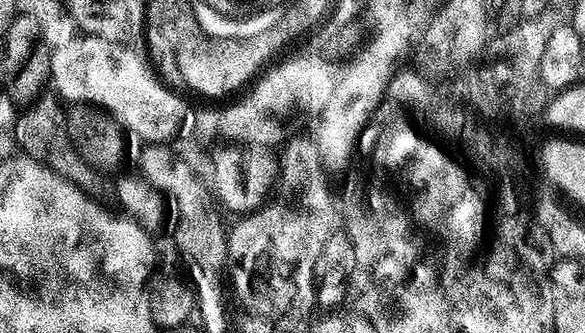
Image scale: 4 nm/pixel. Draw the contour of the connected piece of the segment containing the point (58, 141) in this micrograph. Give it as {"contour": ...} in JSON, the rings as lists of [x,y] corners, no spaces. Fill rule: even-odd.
{"contour":[[[44,93],[32,100],[16,116],[16,146],[28,158],[44,163],[51,171],[66,177],[89,193],[100,193],[104,183],[93,164],[82,158],[67,132],[66,107],[55,94]]]}

